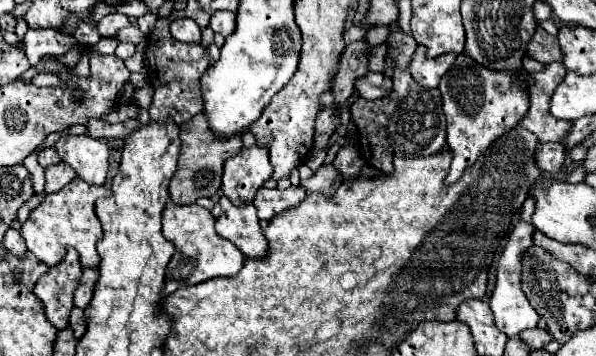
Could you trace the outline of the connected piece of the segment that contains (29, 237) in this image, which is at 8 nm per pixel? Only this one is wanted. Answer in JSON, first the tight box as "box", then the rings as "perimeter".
{"box":[21,177,111,269],"perimeter":[[[75,177],[65,189],[45,195],[43,201],[31,211],[27,223],[21,227],[21,235],[27,241],[27,249],[37,255],[47,267],[55,267],[67,253],[67,247],[77,249],[83,267],[97,269],[99,267],[99,255],[95,251],[97,241],[103,237],[101,223],[95,215],[95,201],[99,197],[109,197],[111,191],[107,187],[97,187],[81,181]]]}

